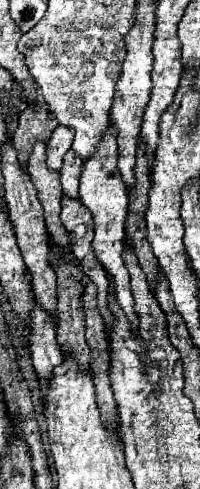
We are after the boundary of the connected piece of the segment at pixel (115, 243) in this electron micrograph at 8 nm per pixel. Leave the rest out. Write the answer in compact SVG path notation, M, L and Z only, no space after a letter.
M108 127L96 155L88 159L82 167L82 177L80 177L80 201L86 205L86 209L92 213L94 219L94 241L92 249L96 259L102 263L106 273L112 277L116 285L116 299L120 307L126 311L126 317L130 321L132 333L136 335L138 329L138 315L134 311L134 297L130 293L130 275L124 265L122 253L124 253L124 225L126 225L126 213L128 213L128 193L122 183L120 171L116 167L118 159L118 145L116 145L116 131Z

